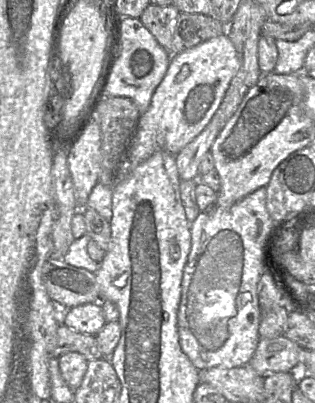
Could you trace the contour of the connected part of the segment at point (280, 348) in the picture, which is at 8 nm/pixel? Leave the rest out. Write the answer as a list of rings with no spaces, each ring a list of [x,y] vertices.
[[[280,336],[273,339],[260,339],[249,362],[258,374],[266,377],[278,372],[291,372],[299,363],[298,344]]]

